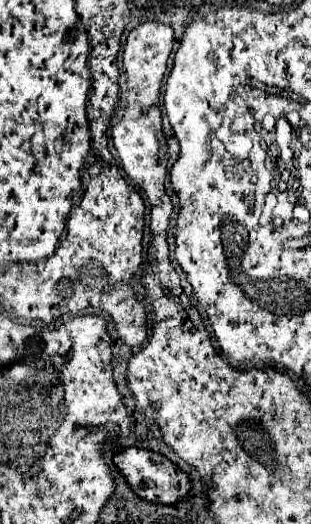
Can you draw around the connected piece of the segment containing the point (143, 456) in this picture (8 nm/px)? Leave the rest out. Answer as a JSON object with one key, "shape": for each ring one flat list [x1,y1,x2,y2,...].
{"shape":[[118,448,114,458,112,458,114,466,120,470,120,474,126,478,126,482,130,484,132,492,148,502,156,502,156,504,174,504,182,498,186,498,186,494,190,492,190,478,176,466,172,464,166,456,152,452,152,450,144,450,144,448]]}

